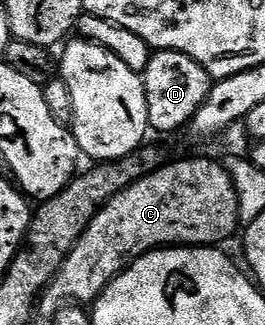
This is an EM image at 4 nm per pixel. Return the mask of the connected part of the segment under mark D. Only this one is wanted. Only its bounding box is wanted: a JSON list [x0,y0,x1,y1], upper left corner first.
[141,50,212,134]

